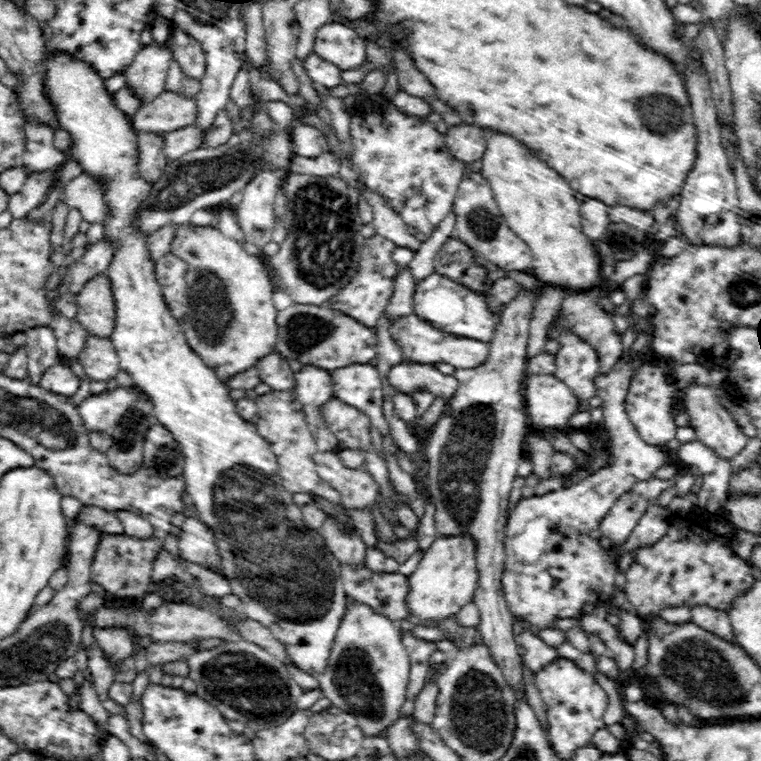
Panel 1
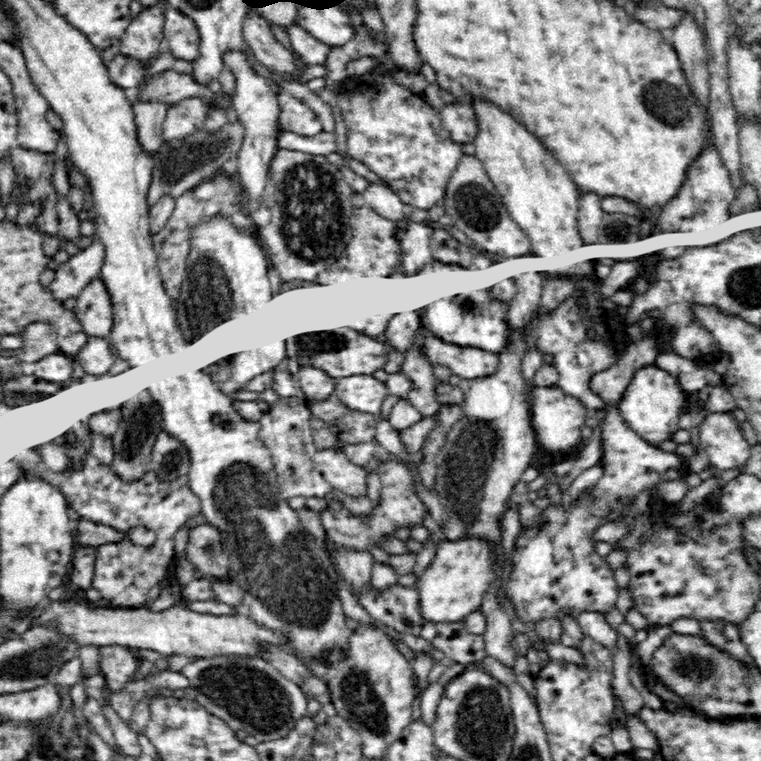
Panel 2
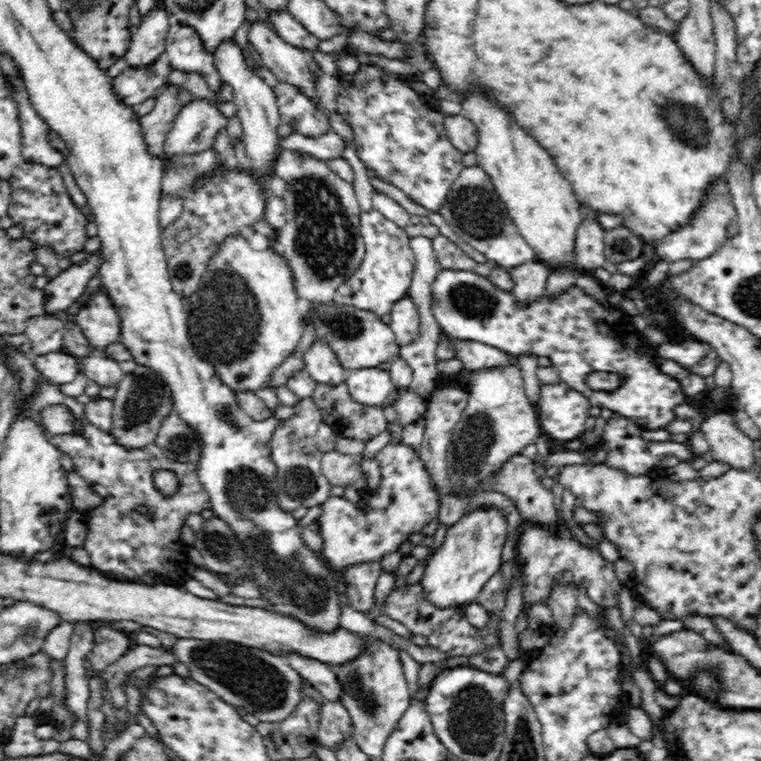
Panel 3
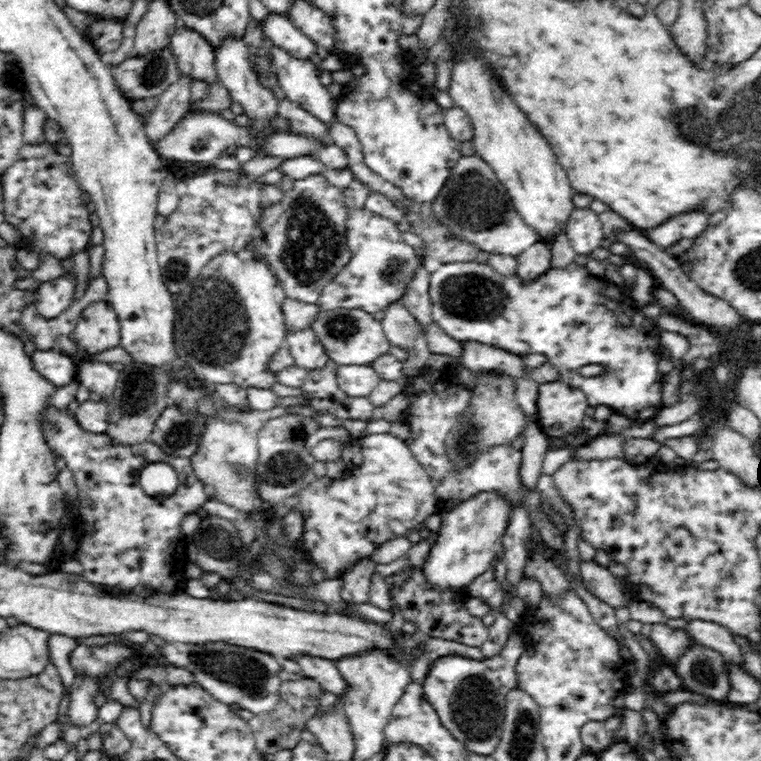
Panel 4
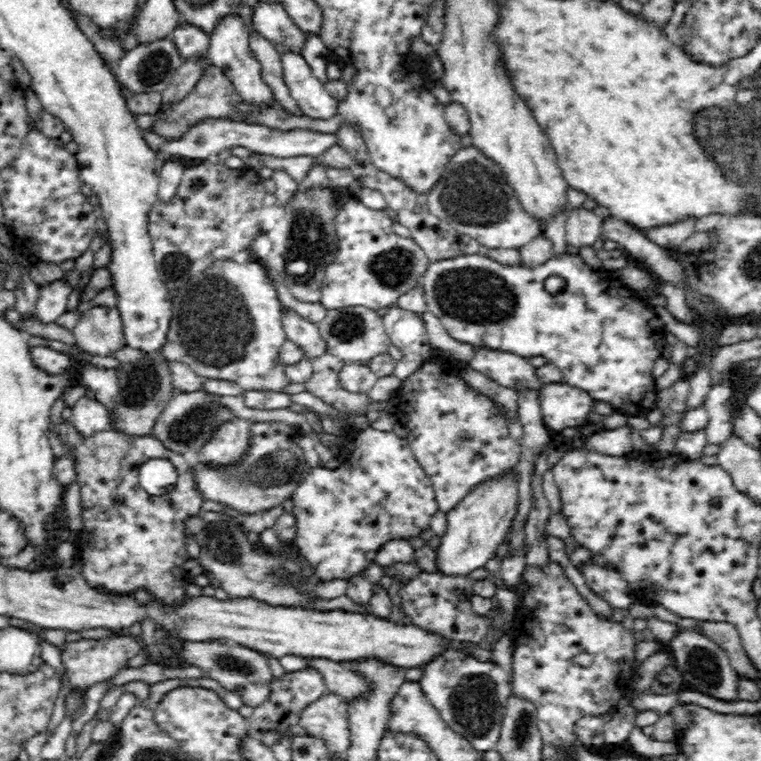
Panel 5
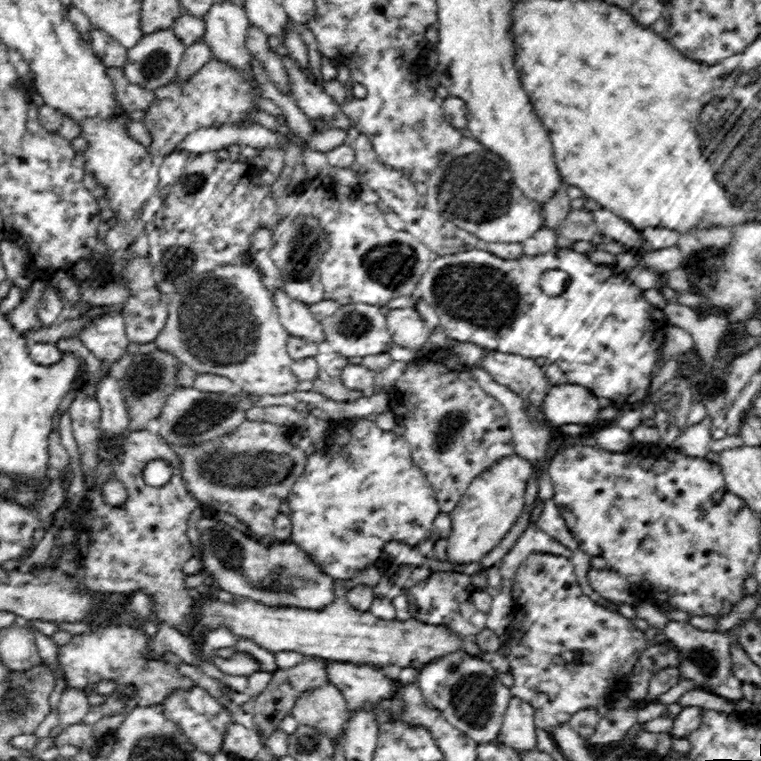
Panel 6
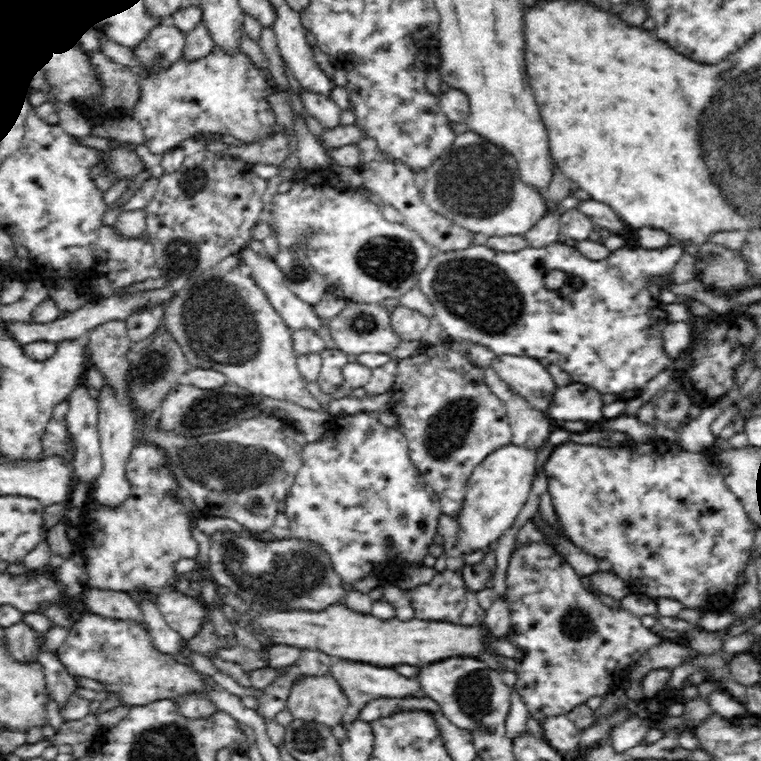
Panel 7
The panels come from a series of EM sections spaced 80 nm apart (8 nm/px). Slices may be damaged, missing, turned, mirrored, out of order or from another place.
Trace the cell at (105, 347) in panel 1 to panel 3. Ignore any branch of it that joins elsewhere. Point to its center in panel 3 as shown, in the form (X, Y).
(106, 371)

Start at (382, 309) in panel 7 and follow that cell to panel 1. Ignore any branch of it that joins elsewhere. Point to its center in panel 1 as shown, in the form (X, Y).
(316, 335)

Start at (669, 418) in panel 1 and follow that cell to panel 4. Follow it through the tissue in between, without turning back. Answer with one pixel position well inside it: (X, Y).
(577, 321)

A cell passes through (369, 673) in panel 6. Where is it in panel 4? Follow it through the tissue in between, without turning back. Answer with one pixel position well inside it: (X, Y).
(318, 669)

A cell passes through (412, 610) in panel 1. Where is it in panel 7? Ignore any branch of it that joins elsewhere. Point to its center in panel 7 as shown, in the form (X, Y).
(497, 491)

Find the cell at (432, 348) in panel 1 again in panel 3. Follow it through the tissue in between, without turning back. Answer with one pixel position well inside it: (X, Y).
(476, 356)

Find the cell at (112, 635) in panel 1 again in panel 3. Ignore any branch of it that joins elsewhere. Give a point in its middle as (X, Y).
(112, 643)

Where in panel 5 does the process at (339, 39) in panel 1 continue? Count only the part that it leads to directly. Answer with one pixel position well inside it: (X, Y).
(307, 16)

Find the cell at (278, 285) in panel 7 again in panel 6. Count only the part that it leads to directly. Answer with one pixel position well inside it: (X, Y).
(296, 318)

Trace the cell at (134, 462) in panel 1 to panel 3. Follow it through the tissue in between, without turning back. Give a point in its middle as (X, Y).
(143, 401)

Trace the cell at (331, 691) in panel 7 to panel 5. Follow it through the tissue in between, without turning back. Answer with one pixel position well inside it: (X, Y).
(327, 719)

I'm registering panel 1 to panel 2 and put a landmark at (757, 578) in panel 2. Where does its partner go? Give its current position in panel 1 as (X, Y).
(755, 571)

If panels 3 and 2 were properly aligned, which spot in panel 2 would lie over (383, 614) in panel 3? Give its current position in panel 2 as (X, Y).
(382, 616)

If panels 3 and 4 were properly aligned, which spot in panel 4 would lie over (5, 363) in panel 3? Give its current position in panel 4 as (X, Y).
(2, 367)

